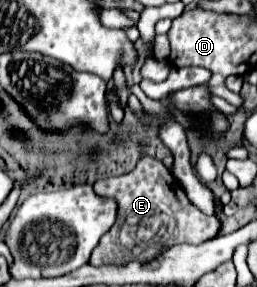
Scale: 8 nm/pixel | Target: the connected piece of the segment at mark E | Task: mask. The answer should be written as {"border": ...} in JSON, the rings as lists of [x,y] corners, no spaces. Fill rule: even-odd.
{"border":[[[144,155],[140,163],[126,175],[120,177],[104,177],[94,183],[94,191],[102,197],[116,197],[120,211],[116,225],[100,239],[96,249],[92,251],[90,263],[92,265],[124,265],[128,261],[148,261],[148,257],[156,257],[160,249],[168,249],[168,245],[176,243],[204,243],[206,239],[214,239],[216,231],[220,229],[220,221],[216,215],[204,215],[196,205],[192,205],[182,189],[182,185],[176,181],[176,177],[162,165],[162,161],[152,159]]]}

